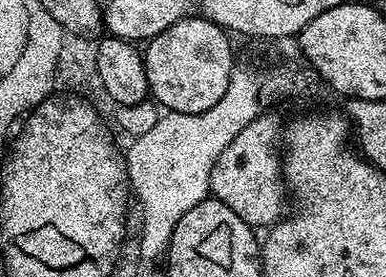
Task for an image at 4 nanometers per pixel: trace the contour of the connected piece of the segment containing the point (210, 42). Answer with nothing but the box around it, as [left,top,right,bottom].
[144,17,236,113]

